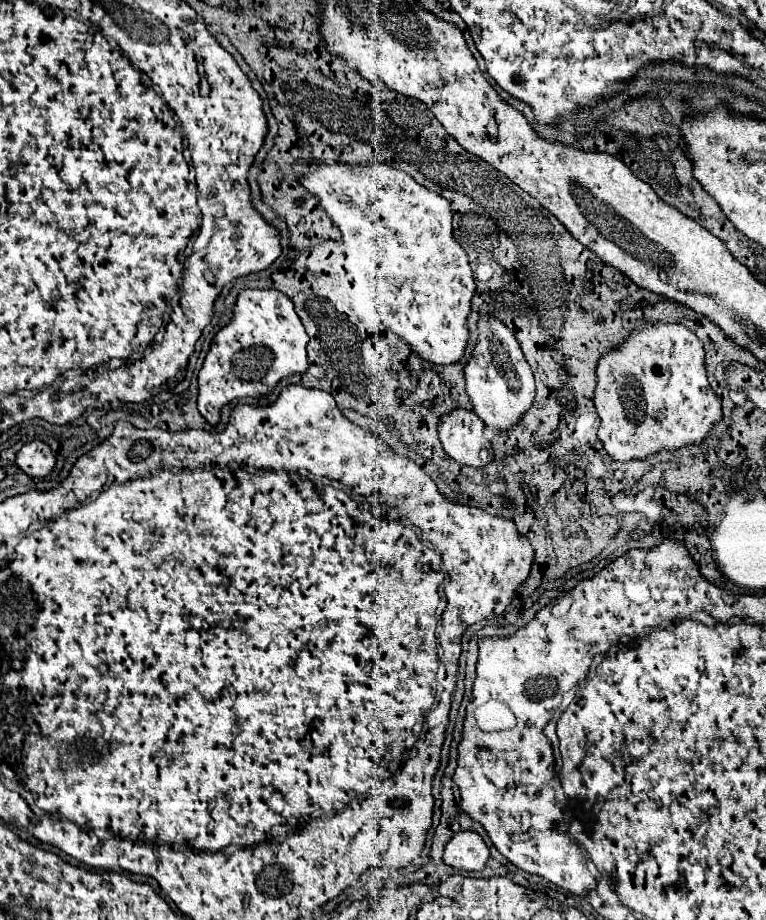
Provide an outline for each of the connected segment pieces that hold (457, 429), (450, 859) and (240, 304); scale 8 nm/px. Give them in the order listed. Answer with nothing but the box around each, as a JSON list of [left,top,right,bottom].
[[438,409,492,467],[444,831,490,873],[198,289,308,425]]

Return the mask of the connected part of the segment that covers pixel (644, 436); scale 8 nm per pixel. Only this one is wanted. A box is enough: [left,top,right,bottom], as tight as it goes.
[594,321,722,461]

